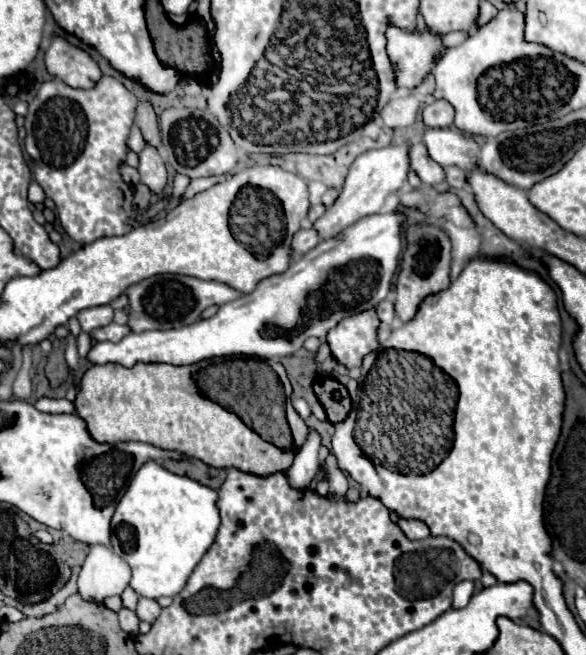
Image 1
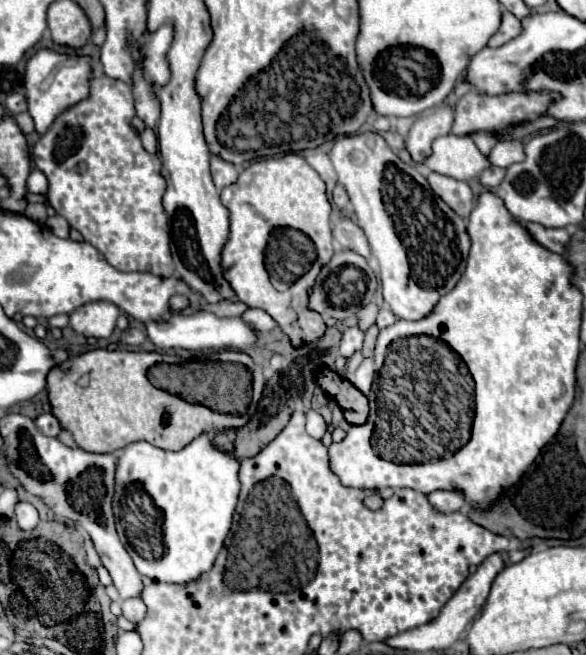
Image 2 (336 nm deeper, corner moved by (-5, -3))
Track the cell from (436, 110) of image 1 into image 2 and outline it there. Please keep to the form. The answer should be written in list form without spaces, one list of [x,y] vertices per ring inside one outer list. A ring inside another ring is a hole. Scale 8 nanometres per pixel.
[[[476,91],[466,93],[464,97],[458,99],[456,107],[454,107],[454,125],[452,125],[452,133],[454,135],[470,135],[474,131],[502,131],[508,125],[516,125],[522,121],[532,121],[538,119],[540,115],[546,113],[548,103],[554,99],[556,95],[550,93],[532,93],[532,95],[522,95],[522,93],[508,93],[508,95],[496,95],[496,97],[488,97],[488,95],[478,95]]]

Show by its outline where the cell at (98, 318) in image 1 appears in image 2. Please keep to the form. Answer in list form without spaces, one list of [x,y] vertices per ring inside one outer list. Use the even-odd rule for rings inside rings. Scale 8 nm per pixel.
[[[94,301],[94,303],[86,303],[82,307],[78,307],[74,313],[70,313],[70,327],[76,333],[82,333],[86,337],[110,337],[114,327],[116,327],[116,319],[118,319],[120,311],[114,303],[108,301]]]

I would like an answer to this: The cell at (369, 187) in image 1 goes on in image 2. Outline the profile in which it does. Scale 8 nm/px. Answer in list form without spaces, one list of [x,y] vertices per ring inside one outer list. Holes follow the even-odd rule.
[[[438,107],[434,115],[418,117],[406,137],[406,151],[410,153],[412,163],[424,163],[430,155],[432,141],[440,135],[448,135],[452,127],[452,109],[450,107]]]

